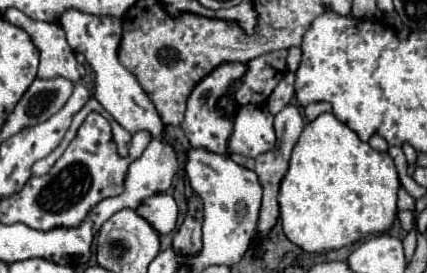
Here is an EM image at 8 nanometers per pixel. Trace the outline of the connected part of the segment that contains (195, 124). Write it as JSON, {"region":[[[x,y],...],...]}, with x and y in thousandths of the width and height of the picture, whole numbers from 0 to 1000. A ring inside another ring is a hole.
{"region":[[[522,231],[457,311],[457,326],[447,333],[447,348],[438,363],[433,443],[424,451],[424,473],[433,480],[447,538],[466,538],[466,546],[513,560],[513,568],[532,560],[527,509],[536,509],[536,480],[546,465],[546,429],[527,429],[527,414],[508,385],[508,363],[522,355],[522,348],[536,348],[541,341],[541,304],[564,289],[569,267],[574,267],[569,231]]]}

